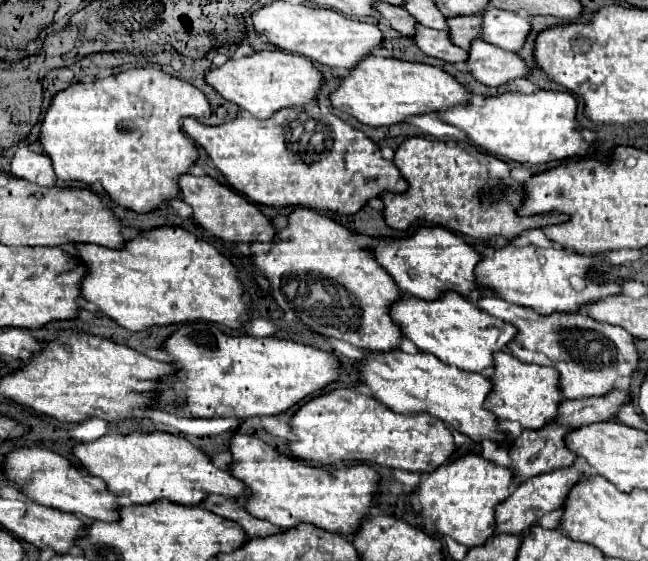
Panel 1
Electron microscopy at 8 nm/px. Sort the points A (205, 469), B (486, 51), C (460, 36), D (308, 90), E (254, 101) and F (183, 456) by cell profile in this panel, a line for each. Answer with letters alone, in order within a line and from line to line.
A F
B
C
D E

